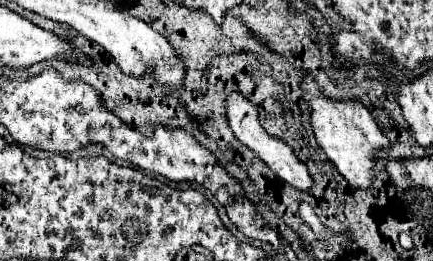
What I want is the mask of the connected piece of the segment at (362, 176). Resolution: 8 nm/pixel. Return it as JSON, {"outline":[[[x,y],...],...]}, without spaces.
{"outline":[[[310,73],[304,75],[300,89],[306,105],[310,107],[310,123],[318,145],[324,149],[328,159],[336,165],[336,169],[348,179],[352,187],[368,189],[372,183],[372,167],[374,167],[376,153],[386,151],[390,147],[388,139],[378,129],[370,111],[358,99],[336,101],[326,97],[322,93],[322,87],[314,81],[314,75]]]}

